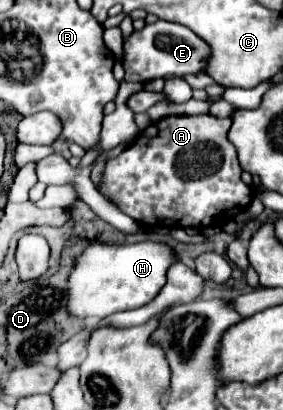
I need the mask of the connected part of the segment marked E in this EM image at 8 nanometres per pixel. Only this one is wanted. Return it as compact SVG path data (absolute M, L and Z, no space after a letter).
M156 20L154 24L146 24L140 32L132 32L124 44L124 52L122 64L126 70L126 82L150 82L154 78L200 74L210 58L210 46L202 42L200 36L182 24L166 20Z

